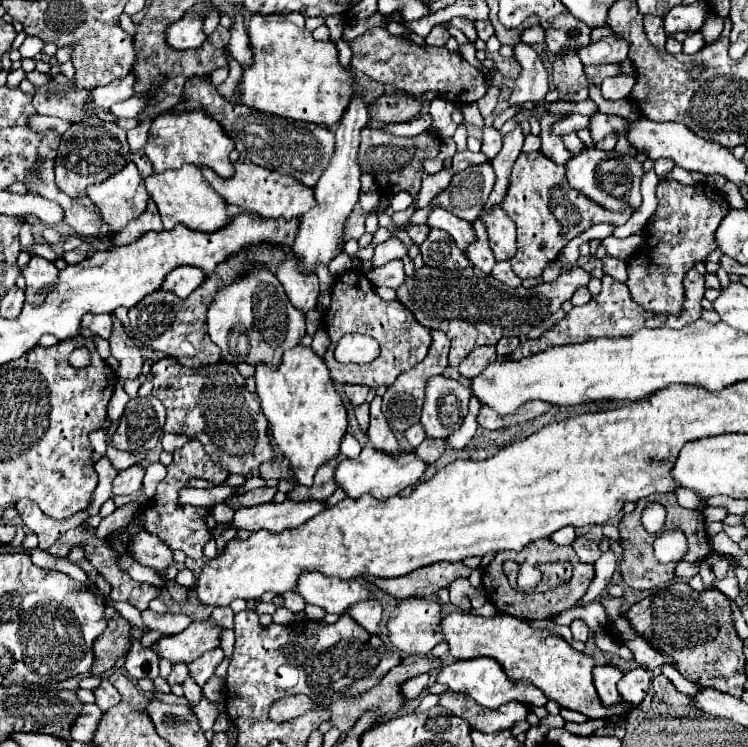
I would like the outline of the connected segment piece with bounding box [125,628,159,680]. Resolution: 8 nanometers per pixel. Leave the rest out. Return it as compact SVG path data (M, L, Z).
M133 628L133 646L127 652L127 660L125 660L125 670L129 672L131 678L139 680L139 678L149 678L155 680L159 676L159 668L157 668L157 656L149 650L141 646L141 636L143 632L139 628Z

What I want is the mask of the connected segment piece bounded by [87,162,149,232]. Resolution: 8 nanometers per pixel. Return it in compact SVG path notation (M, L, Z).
M127 162L125 168L109 176L109 180L87 188L87 196L99 208L105 224L109 224L113 232L119 232L145 212L149 192L143 182L135 162Z

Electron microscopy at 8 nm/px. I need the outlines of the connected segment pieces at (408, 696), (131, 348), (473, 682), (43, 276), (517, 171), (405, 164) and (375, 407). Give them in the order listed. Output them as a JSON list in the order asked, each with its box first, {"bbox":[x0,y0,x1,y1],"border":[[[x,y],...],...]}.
[{"bbox":[401,674,429,702],"border":[[[421,674],[421,676],[411,678],[411,680],[405,680],[401,684],[401,694],[403,694],[405,702],[411,702],[411,700],[421,698],[423,692],[427,690],[427,680],[429,680],[429,674]]]},{"bbox":[109,316,143,380],"border":[[[113,316],[113,336],[109,338],[111,344],[111,354],[113,358],[119,362],[117,368],[117,376],[123,380],[137,380],[141,376],[141,368],[143,368],[143,358],[139,348],[135,346],[135,342],[125,334],[121,322]]]},{"bbox":[437,656,549,708],"border":[[[485,656],[483,658],[473,658],[473,660],[459,660],[459,662],[443,666],[439,670],[437,682],[449,686],[453,692],[471,696],[477,704],[481,704],[485,708],[499,708],[501,704],[507,704],[511,700],[517,700],[517,702],[521,702],[525,706],[545,706],[549,702],[549,698],[535,684],[509,680],[509,676],[501,668],[501,664],[497,660],[485,658]]]},{"bbox":[23,256,59,304],"border":[[[31,256],[27,268],[23,270],[23,276],[27,280],[27,288],[25,288],[27,300],[33,300],[33,304],[37,304],[37,300],[41,300],[43,296],[39,294],[39,290],[53,284],[53,280],[57,280],[57,272],[59,270],[53,266],[53,262],[39,256]]]},{"bbox":[501,152,631,280],"border":[[[523,152],[517,158],[511,172],[511,184],[505,200],[501,202],[501,208],[517,226],[519,250],[517,256],[511,260],[511,268],[521,280],[541,276],[543,268],[559,256],[567,242],[589,230],[593,224],[611,222],[615,226],[621,226],[631,216],[631,208],[623,212],[613,212],[589,200],[585,194],[573,190],[567,184],[565,166],[555,164],[541,152]]]},{"bbox":[359,128,441,196],"border":[[[363,128],[363,140],[359,148],[359,164],[363,172],[371,172],[379,184],[383,196],[393,196],[401,190],[417,196],[421,188],[421,174],[423,174],[423,160],[435,158],[439,154],[441,138],[433,132],[423,132],[413,138],[399,138],[393,134],[383,132],[381,128]]]},{"bbox":[367,396,399,454],"border":[[[375,396],[373,402],[370,403],[370,424],[367,428],[367,436],[373,442],[375,448],[389,452],[389,454],[397,454],[399,452],[399,444],[395,440],[395,434],[391,432],[387,419],[382,410],[382,397]]]}]

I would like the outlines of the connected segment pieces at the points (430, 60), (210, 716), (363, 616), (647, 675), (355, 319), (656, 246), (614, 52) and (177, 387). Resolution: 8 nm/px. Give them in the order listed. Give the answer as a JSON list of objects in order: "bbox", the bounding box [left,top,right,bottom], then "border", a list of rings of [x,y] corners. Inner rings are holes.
[{"bbox":[349,28,487,104],"border":[[[369,28],[365,34],[357,36],[349,46],[353,50],[351,66],[355,70],[395,90],[405,90],[409,96],[419,98],[427,90],[433,90],[445,100],[469,104],[477,102],[487,92],[485,76],[469,62],[465,62],[459,52],[449,52],[447,48],[435,46],[419,46],[411,40],[389,34],[385,28]]]},{"bbox":[193,697,219,730],"border":[[[202,697],[201,702],[193,708],[193,712],[195,712],[197,720],[199,720],[199,728],[203,728],[203,730],[211,730],[211,728],[213,728],[213,722],[215,722],[217,716],[219,716],[217,704],[205,700],[205,697]]]},{"bbox":[349,600,383,634],"border":[[[367,600],[365,604],[355,604],[349,608],[349,614],[369,632],[379,634],[379,622],[383,618],[383,606],[377,600]]]},{"bbox":[617,668,653,706],"border":[[[635,668],[635,670],[629,670],[623,680],[617,684],[619,688],[619,694],[625,702],[633,704],[633,706],[639,706],[643,702],[643,698],[647,696],[649,692],[649,684],[653,680],[653,672],[647,670],[647,668]]]},{"bbox":[323,270,431,388],"border":[[[349,270],[337,276],[335,286],[331,290],[331,308],[325,316],[325,330],[329,334],[331,344],[323,360],[331,372],[331,380],[339,384],[363,384],[369,388],[391,386],[401,372],[419,364],[427,356],[427,350],[431,346],[431,332],[427,328],[421,328],[415,316],[407,308],[403,308],[401,302],[395,302],[395,300],[383,302],[375,294],[371,282],[359,270]],[[347,332],[359,332],[379,340],[379,346],[381,346],[379,358],[375,358],[371,364],[339,364],[333,358],[333,350],[339,338]]]},{"bbox":[625,180,731,314],"border":[[[661,180],[655,196],[659,204],[657,204],[657,210],[653,212],[653,222],[645,226],[645,234],[651,234],[651,236],[647,236],[643,246],[639,246],[639,250],[629,258],[625,284],[631,290],[631,298],[637,304],[641,304],[645,310],[655,314],[673,314],[681,310],[681,304],[685,300],[685,290],[683,290],[685,274],[693,268],[697,260],[705,260],[717,248],[715,230],[731,208],[729,208],[729,202],[723,198],[723,194],[713,190],[707,184],[685,186],[675,180]]]},{"bbox":[577,34,629,66],"border":[[[611,34],[607,38],[601,38],[597,42],[579,48],[577,54],[581,62],[589,66],[589,64],[613,64],[613,62],[619,64],[627,60],[627,52],[629,52],[629,42],[617,34]]]},{"bbox":[151,358,275,476],"border":[[[163,358],[151,366],[151,372],[151,394],[167,408],[165,432],[193,436],[205,446],[209,458],[231,474],[247,476],[275,456],[267,438],[269,424],[261,412],[259,396],[245,388],[245,378],[233,364],[219,360],[217,364],[193,370],[181,366],[173,358]]]}]

